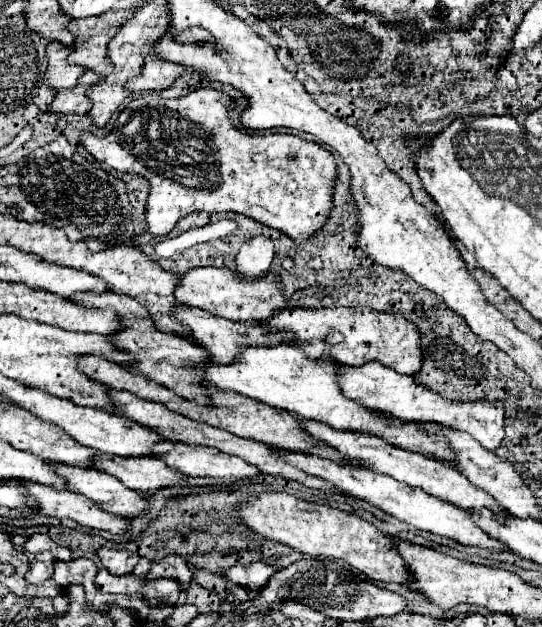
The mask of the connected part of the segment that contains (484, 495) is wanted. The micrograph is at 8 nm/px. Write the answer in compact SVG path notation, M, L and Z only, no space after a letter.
M300 420L300 424L310 434L314 434L314 438L318 438L318 440L326 442L328 446L336 448L340 454L348 456L350 460L360 460L360 462L368 464L368 468L374 470L374 472L382 472L382 474L388 474L388 476L392 476L400 482L410 484L410 486L418 486L424 492L430 492L432 496L446 500L450 504L456 504L458 508L464 508L464 510L480 512L480 510L486 508L494 514L494 520L498 520L500 524L504 524L510 516L510 512L504 510L488 492L482 492L480 488L470 484L470 480L466 476L462 476L450 464L442 464L440 460L434 460L434 458L428 458L428 456L422 456L422 454L416 454L416 452L406 452L402 448L394 448L378 436L358 436L358 432L334 432L328 424L318 424L314 420Z

